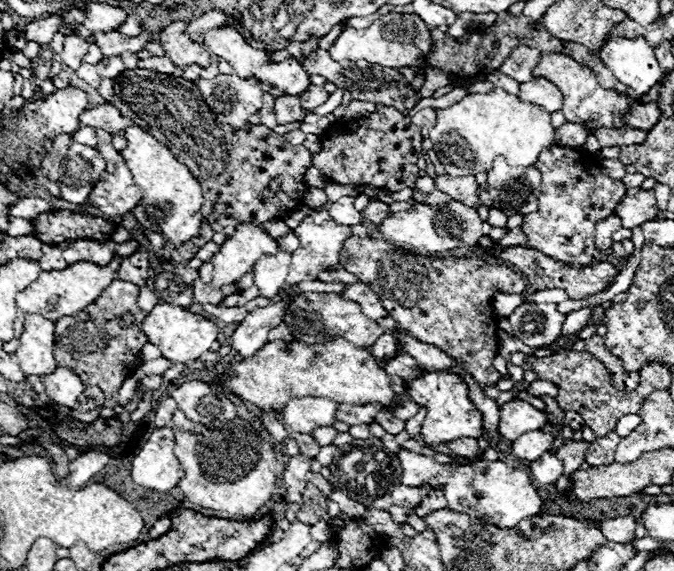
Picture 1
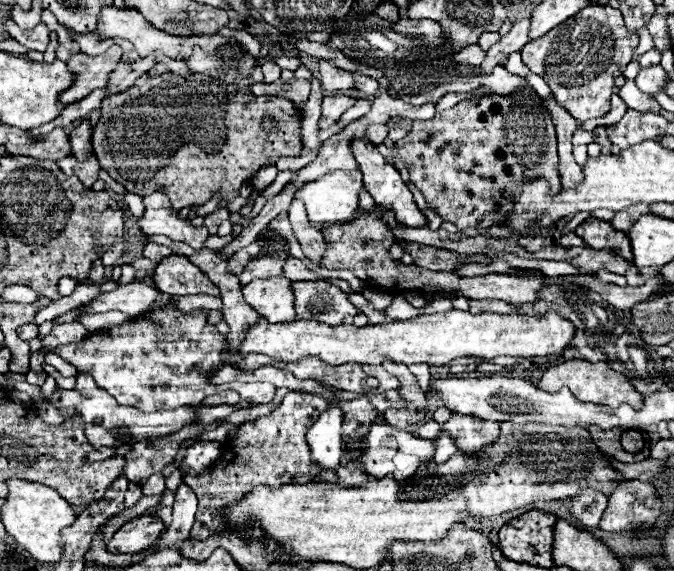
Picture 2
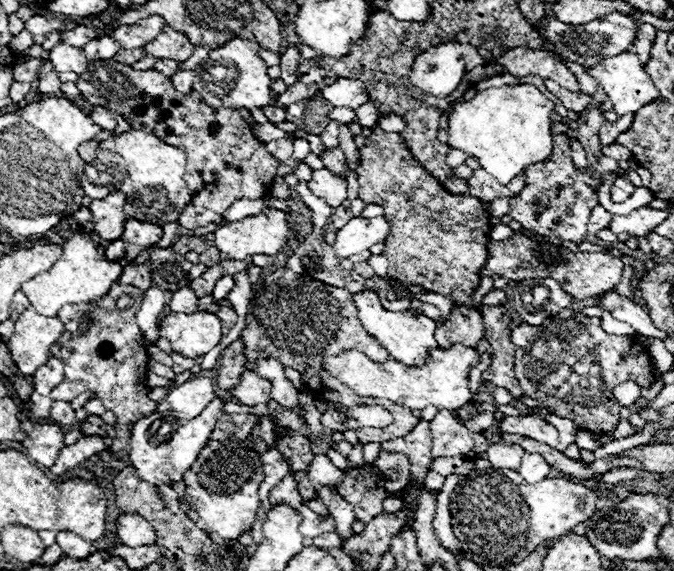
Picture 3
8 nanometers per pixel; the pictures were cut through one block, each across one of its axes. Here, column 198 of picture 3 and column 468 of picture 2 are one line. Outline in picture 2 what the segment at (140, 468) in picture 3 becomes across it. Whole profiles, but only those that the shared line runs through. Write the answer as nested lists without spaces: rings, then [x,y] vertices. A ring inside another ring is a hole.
[[[454,414],[448,422],[442,424],[444,432],[450,432],[456,440],[456,446],[462,452],[478,452],[480,448],[492,444],[498,436],[498,422],[484,422],[476,416]]]

